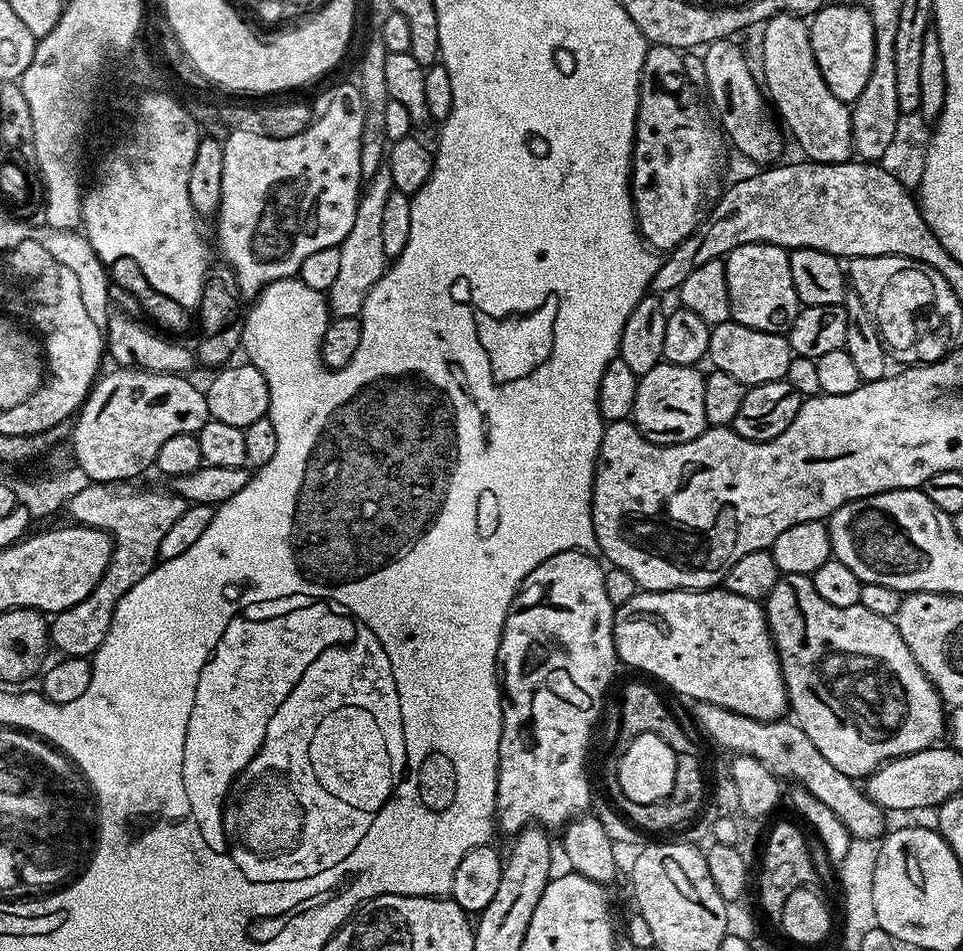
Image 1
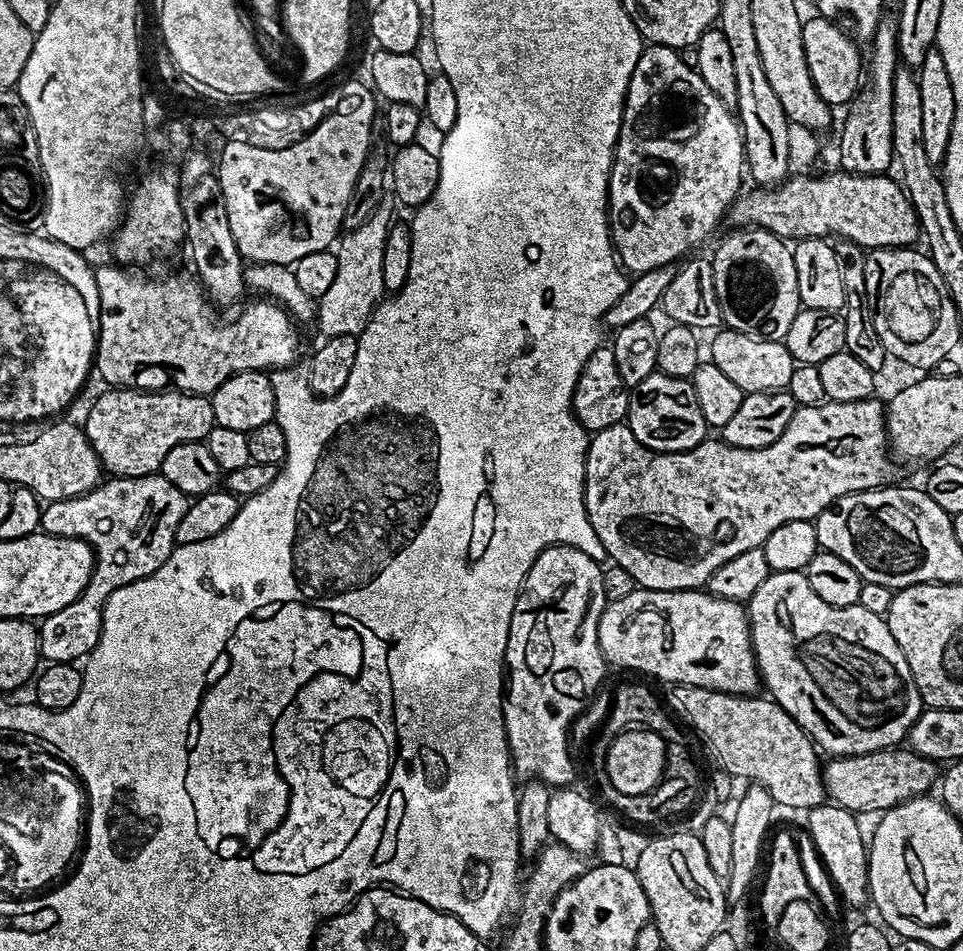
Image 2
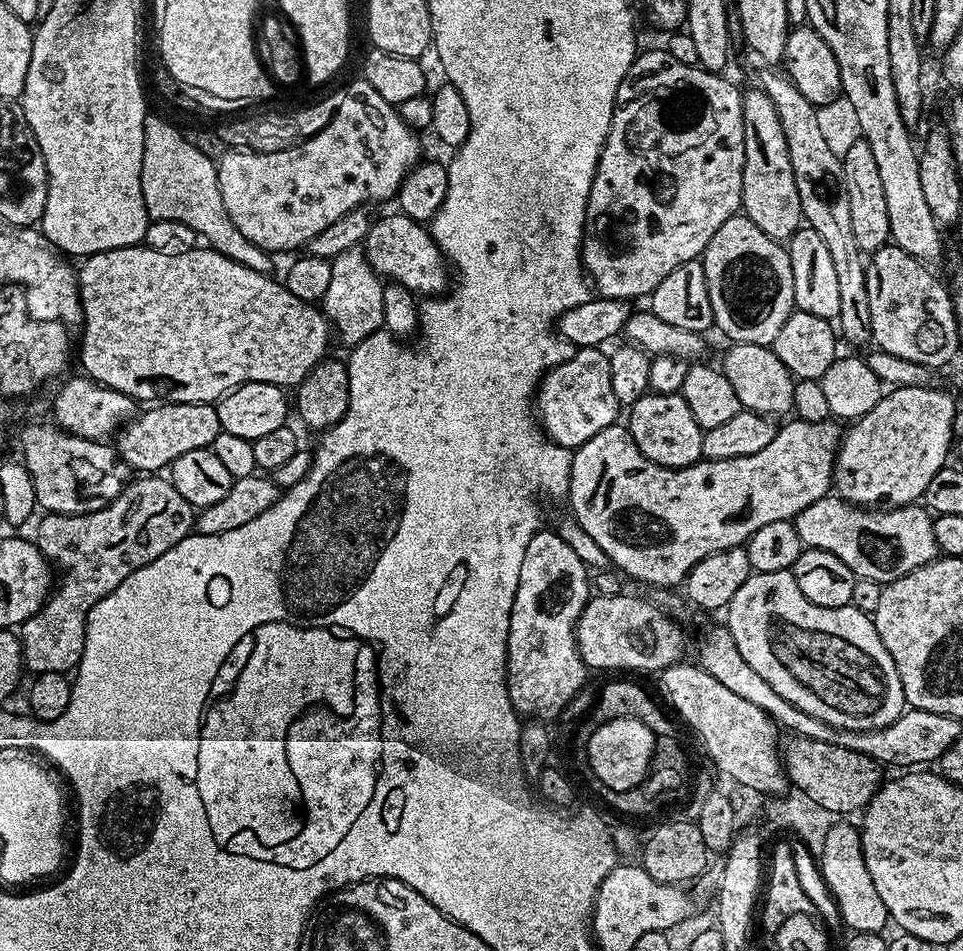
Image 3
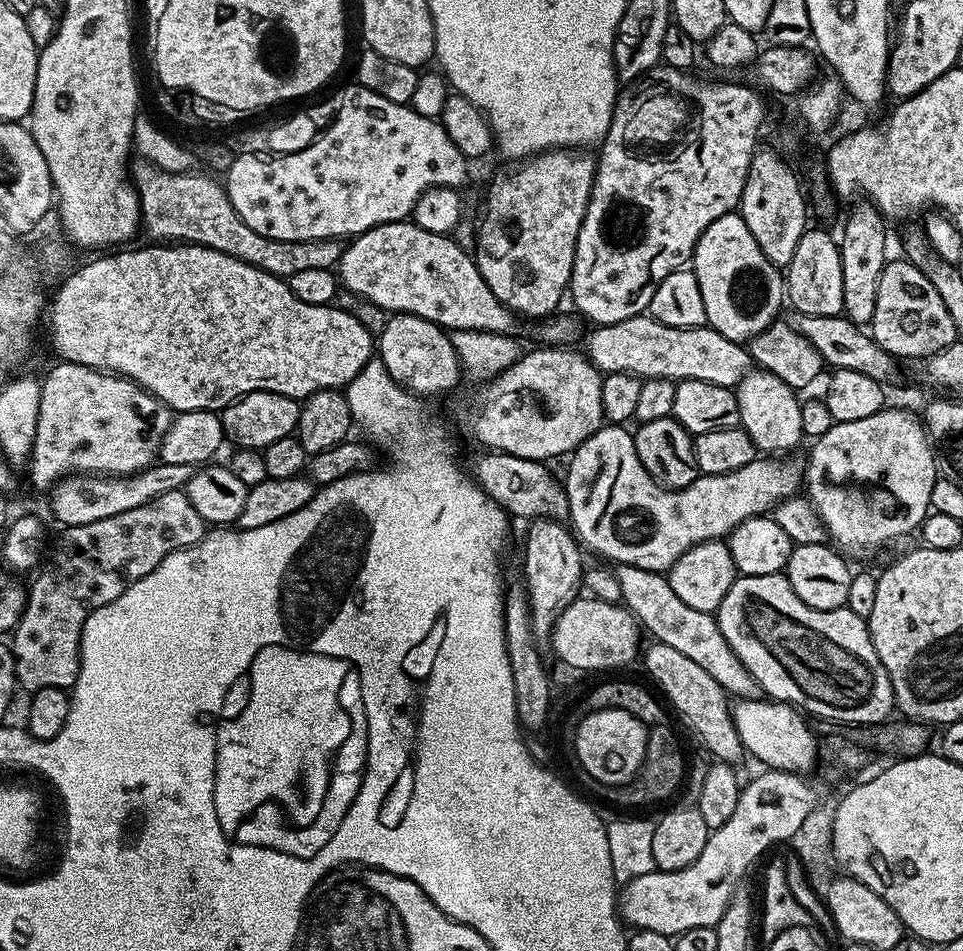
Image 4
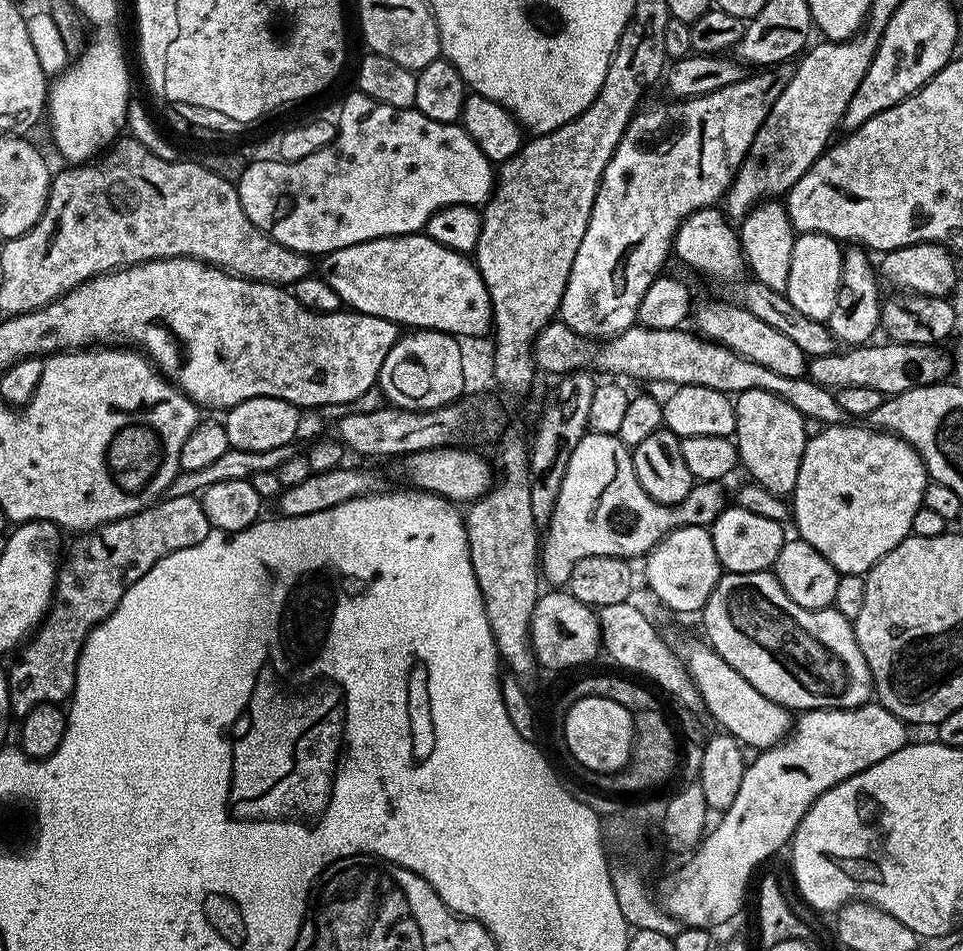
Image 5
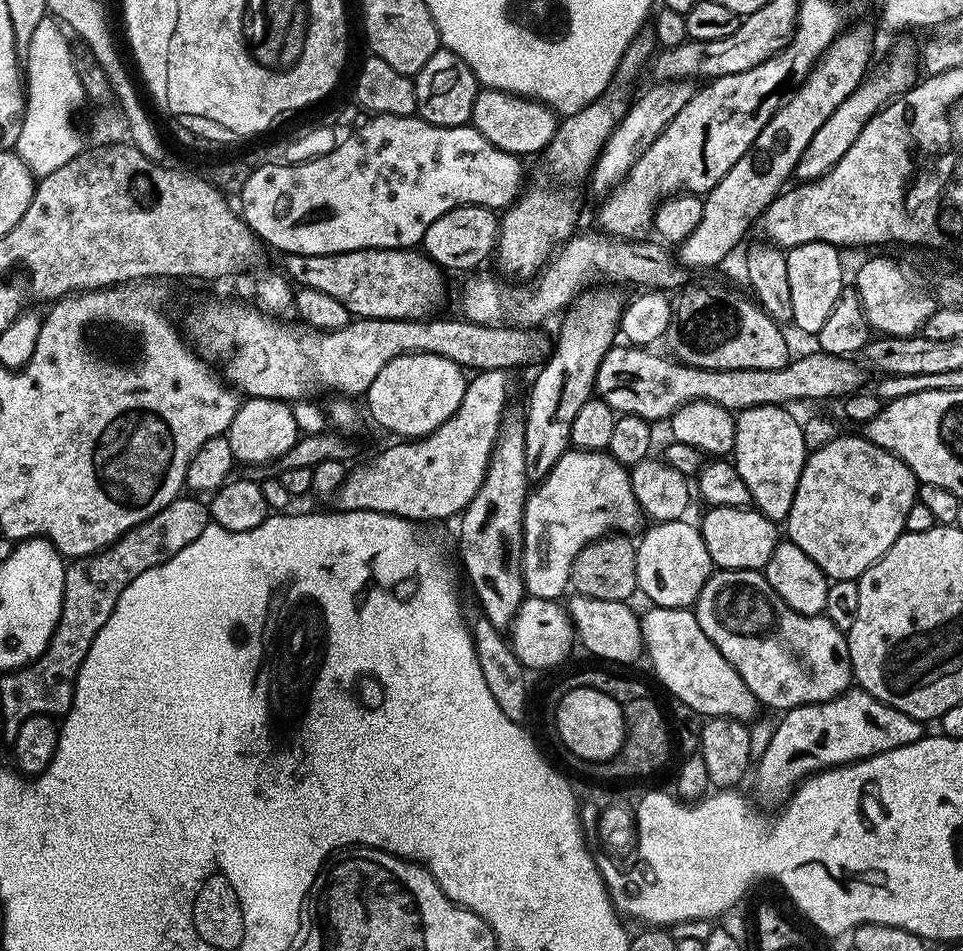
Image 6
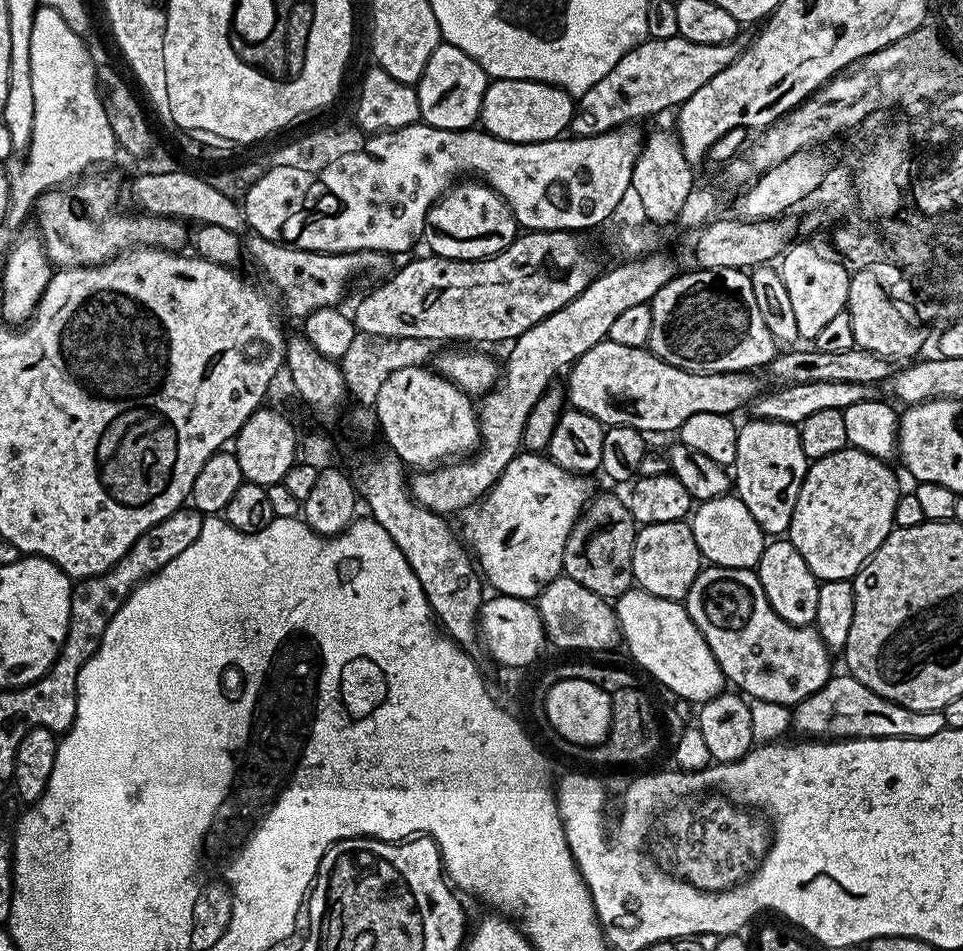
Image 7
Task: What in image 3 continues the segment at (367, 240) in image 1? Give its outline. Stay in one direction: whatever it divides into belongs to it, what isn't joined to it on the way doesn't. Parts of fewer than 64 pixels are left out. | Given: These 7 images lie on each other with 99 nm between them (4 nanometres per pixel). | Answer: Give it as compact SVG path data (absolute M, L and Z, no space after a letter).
M362 246L351 247L332 260L329 289L320 301L321 311L339 338L353 348L370 334L381 331L384 325L383 281L368 262Z

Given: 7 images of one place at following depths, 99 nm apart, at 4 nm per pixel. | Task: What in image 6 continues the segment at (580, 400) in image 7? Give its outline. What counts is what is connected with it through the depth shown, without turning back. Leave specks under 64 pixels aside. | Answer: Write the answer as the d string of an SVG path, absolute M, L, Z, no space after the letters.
M613 346L609 348L608 353L602 358L602 362L598 366L598 372L596 374L596 387L594 389L595 395L602 402L606 402L606 406L610 406L612 411L622 416L637 416L643 420L649 422L657 422L656 420L667 421L674 413L680 409L684 404L689 404L695 400L705 400L706 402L714 402L718 406L728 409L729 412L735 414L741 412L744 408L753 408L754 406L770 406L771 404L778 404L781 406L791 405L791 400L828 400L831 396L837 396L837 398L843 398L851 395L853 392L859 391L865 387L864 375L866 375L865 369L861 367L855 359L846 356L835 356L834 354L826 354L819 350L811 350L805 356L789 359L786 366L782 366L778 370L754 370L753 368L695 368L689 364L682 364L675 359L669 358L667 355L659 356L658 353L652 352L656 350L649 350L644 346Z

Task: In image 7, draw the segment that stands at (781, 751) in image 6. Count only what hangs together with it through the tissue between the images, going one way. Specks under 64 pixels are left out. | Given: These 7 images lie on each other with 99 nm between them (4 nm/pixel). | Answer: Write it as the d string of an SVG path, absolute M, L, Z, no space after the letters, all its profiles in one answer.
M833 675L827 684L814 694L810 694L801 704L791 709L791 727L800 731L804 738L882 738L883 736L901 736L902 738L930 738L946 727L943 712L919 712L892 700L874 694L862 682L852 675Z

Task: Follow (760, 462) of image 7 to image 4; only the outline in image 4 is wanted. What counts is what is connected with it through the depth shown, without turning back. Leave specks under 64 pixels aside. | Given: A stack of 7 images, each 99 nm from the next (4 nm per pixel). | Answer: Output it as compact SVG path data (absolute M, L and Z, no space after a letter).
M763 370L747 372L735 386L738 398L740 427L750 434L757 453L784 454L787 448L795 446L804 436L802 428L801 397L797 389L791 388L782 378Z

